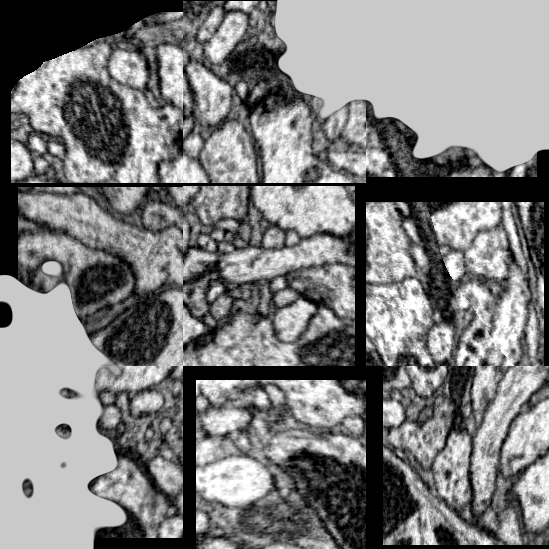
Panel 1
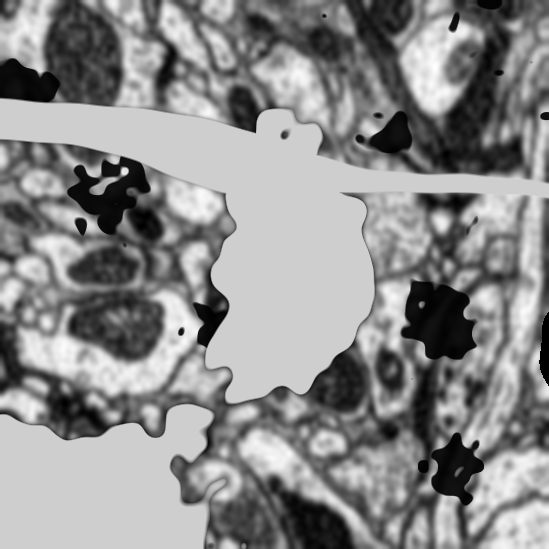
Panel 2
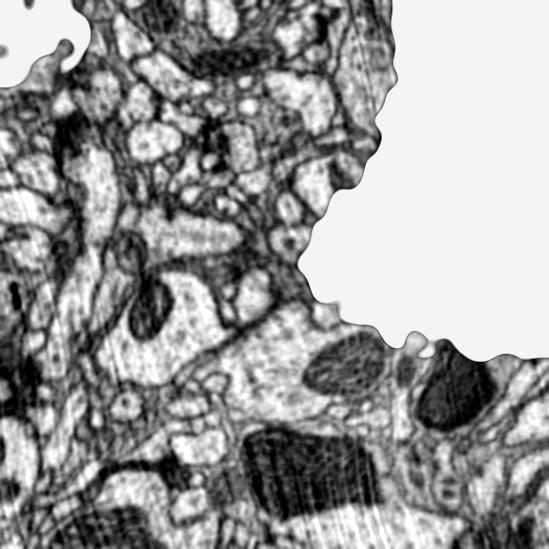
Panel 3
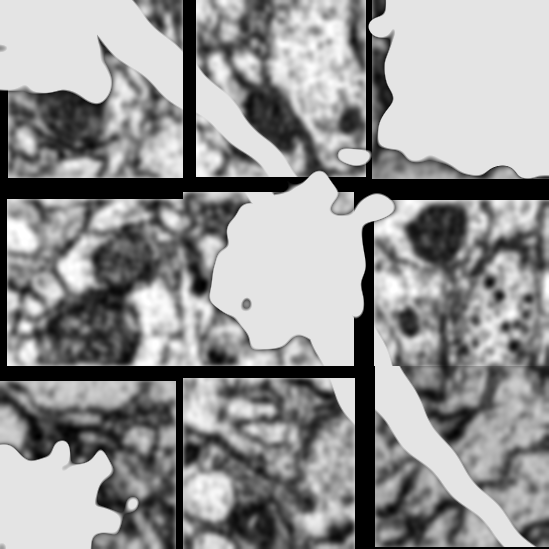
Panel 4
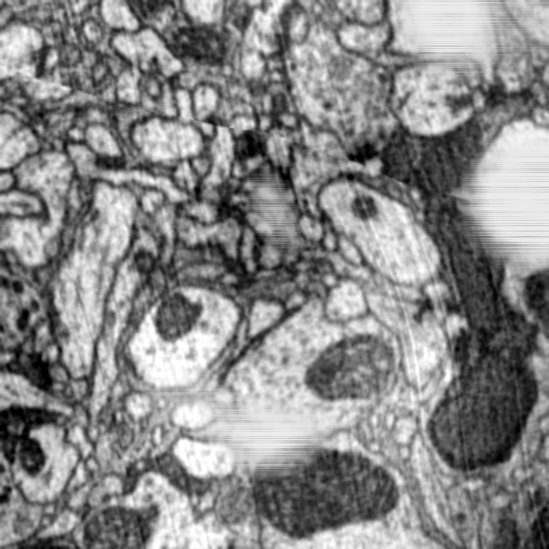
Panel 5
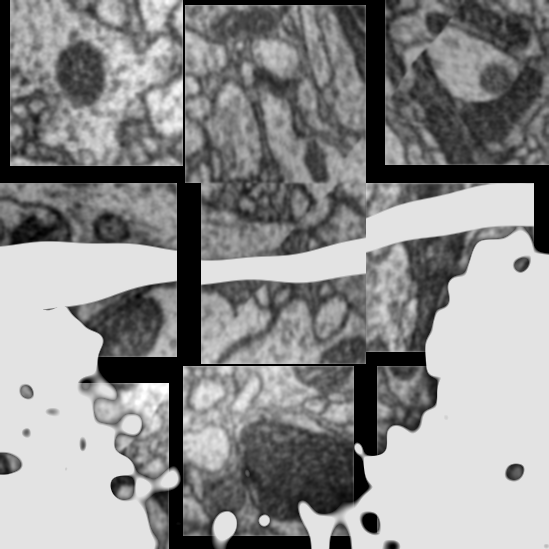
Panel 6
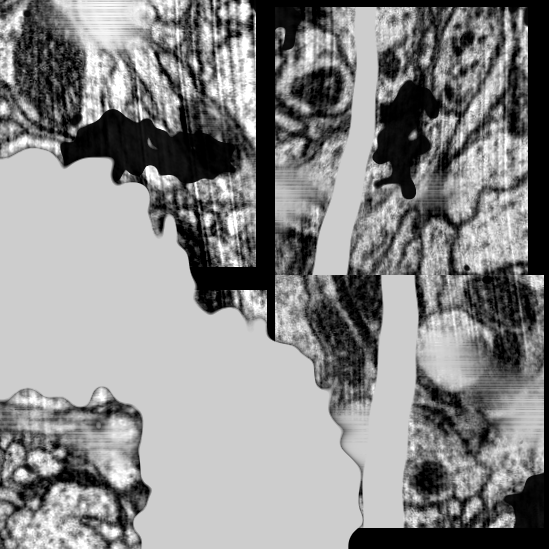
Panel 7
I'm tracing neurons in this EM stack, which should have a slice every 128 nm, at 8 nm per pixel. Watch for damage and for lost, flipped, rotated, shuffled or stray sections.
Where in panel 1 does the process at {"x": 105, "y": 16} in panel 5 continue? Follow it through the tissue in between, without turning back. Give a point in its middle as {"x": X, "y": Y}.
{"x": 178, "y": 73}

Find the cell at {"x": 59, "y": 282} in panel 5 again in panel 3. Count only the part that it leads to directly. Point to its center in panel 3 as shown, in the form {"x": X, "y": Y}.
{"x": 84, "y": 158}

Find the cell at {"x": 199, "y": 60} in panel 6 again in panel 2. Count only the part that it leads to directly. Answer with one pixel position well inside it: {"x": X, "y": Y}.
{"x": 226, "y": 57}

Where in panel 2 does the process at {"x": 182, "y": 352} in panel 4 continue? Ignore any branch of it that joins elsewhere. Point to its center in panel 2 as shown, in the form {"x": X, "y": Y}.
{"x": 200, "y": 376}

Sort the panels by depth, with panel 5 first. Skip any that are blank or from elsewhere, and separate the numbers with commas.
5, 3, 6, 1, 2, 7, 4

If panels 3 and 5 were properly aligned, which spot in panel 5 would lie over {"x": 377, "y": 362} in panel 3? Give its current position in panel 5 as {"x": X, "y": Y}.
{"x": 385, "y": 362}

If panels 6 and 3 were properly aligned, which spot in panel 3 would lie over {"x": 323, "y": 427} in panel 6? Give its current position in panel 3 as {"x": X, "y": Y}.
{"x": 333, "y": 432}

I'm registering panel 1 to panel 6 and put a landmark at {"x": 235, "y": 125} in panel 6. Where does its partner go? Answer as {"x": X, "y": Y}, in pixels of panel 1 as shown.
{"x": 230, "y": 170}

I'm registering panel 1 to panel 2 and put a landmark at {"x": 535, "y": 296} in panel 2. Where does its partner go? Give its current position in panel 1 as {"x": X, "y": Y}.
{"x": 524, "y": 282}

